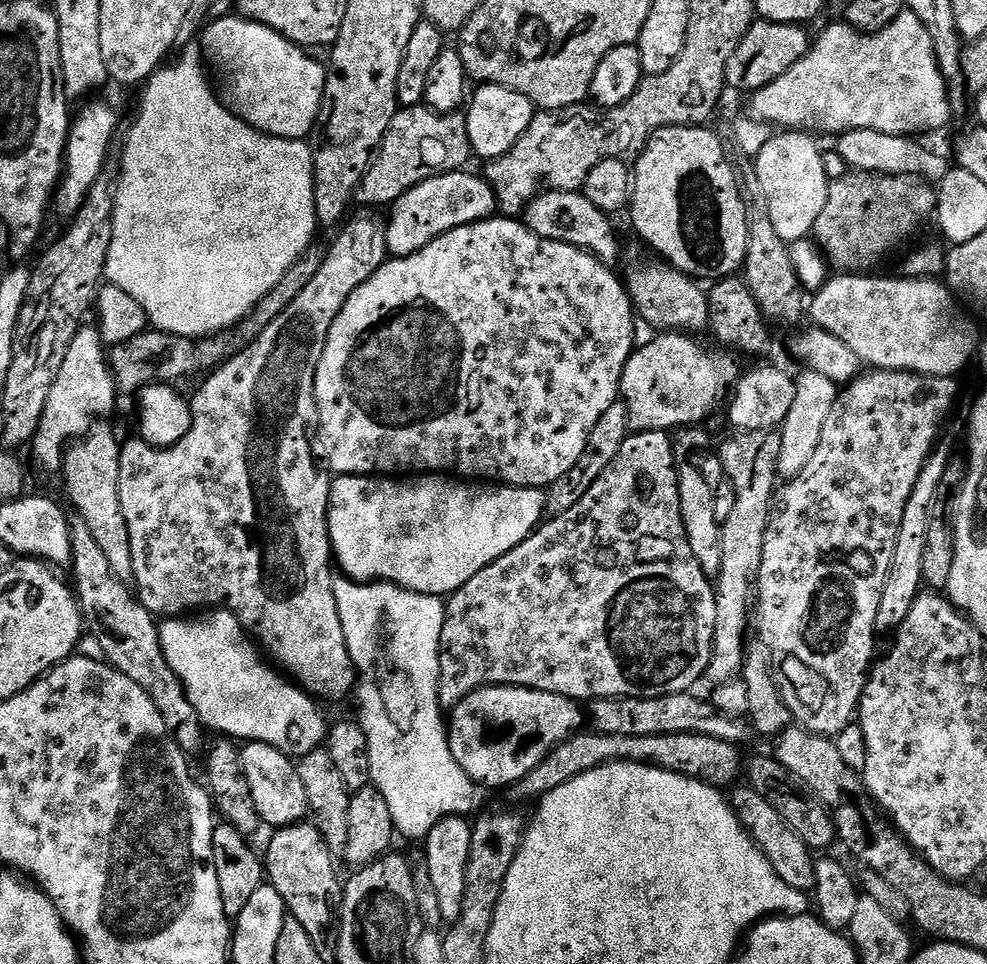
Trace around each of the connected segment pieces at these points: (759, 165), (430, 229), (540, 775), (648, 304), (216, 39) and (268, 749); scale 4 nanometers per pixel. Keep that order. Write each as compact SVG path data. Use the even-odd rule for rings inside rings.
M780 130L770 136L761 152L754 157L756 184L760 188L759 195L768 207L770 222L774 222L778 238L789 242L811 237L812 228L818 222L818 214L822 214L822 206L826 206L830 177L824 169L824 152L812 140L815 139L803 130Z
M468 171L444 172L440 176L426 178L426 182L406 190L406 194L402 194L402 198L398 198L396 203L391 205L389 212L392 213L387 213L386 216L386 242L388 251L393 257L412 256L430 242L437 240L442 234L467 224L477 224L479 220L489 219L497 211L495 188L484 179L483 175L476 173L475 176L474 173Z
M581 730L575 733L566 742L562 742L557 748L548 753L546 759L541 764L534 766L526 778L519 780L517 784L512 785L510 795L516 800L535 801L541 796L550 794L550 790L558 790L570 778L578 778L578 774L586 774L602 764L611 764L614 760L629 760L635 764L653 764L655 768L670 770L674 774L683 776L692 776L700 780L703 784L713 786L725 786L724 784L735 785L736 779L741 779L742 773L746 768L746 756L743 756L741 749L730 742L722 742L722 738L710 738L702 734L666 734L665 736L643 736L642 738L626 738L626 734L601 734L595 730Z
M651 259L634 265L626 275L628 296L632 300L635 315L643 323L645 320L650 327L656 328L652 330L660 334L700 334L696 332L705 331L708 328L708 297L705 289L693 277L679 272L663 259Z
M239 14L211 21L202 32L202 42L203 40L202 52L206 57L207 67L211 71L213 68L217 78L220 79L219 91L222 93L223 103L230 106L240 119L268 136L304 140L313 135L320 118L320 104L324 101L326 79L325 65L321 61L319 64L312 57L315 55L290 43L282 34L253 20L246 20Z
M255 742L245 743L240 757L246 782L250 782L254 806L265 825L272 824L273 829L287 828L289 824L301 823L309 815L306 786L302 786L302 778L298 778L293 757L286 755L285 752L279 752L269 744Z

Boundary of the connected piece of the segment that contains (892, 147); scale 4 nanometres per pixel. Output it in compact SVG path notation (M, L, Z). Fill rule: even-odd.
M852 128L849 132L839 133L837 144L834 144L834 150L844 160L849 169L856 172L875 172L877 176L917 176L922 180L929 182L940 181L948 173L950 164L946 162L936 152L931 152L928 148L923 148L916 138L907 136L895 136L894 134L882 134L878 130L862 130L861 128Z

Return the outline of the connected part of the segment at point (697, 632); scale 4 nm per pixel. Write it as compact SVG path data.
M632 432L622 442L614 462L602 470L602 478L582 494L582 498L566 514L545 519L514 550L502 554L490 566L478 570L470 582L447 597L444 609L444 625L440 639L440 703L445 709L455 708L458 701L478 688L511 686L533 688L539 692L553 692L568 700L591 702L613 696L634 698L658 698L666 694L678 694L695 689L695 684L705 679L712 657L714 622L716 621L716 589L713 581L698 566L686 538L686 526L682 522L682 510L678 498L678 459L672 449L668 432Z

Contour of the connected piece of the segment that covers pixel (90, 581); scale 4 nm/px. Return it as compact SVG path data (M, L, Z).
M76 514L71 517L70 523L71 579L75 584L74 591L80 602L80 615L85 625L94 638L98 638L105 661L126 674L130 682L142 686L146 694L150 694L150 702L158 706L158 714L162 714L162 722L166 722L166 730L174 742L185 754L193 754L203 746L206 729L198 718L198 710L190 706L190 698L178 674L174 674L174 670L170 670L170 662L166 662L157 617L148 612L135 591L125 581L118 579L114 570L110 570L104 552L91 536L86 522L82 522L82 518Z

